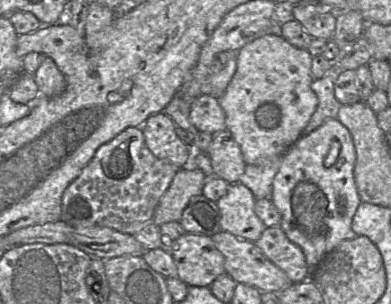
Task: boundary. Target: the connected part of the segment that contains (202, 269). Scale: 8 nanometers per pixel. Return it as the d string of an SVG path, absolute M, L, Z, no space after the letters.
M184 233L178 238L171 253L177 267L177 278L188 286L209 287L225 273L224 257L208 236Z

